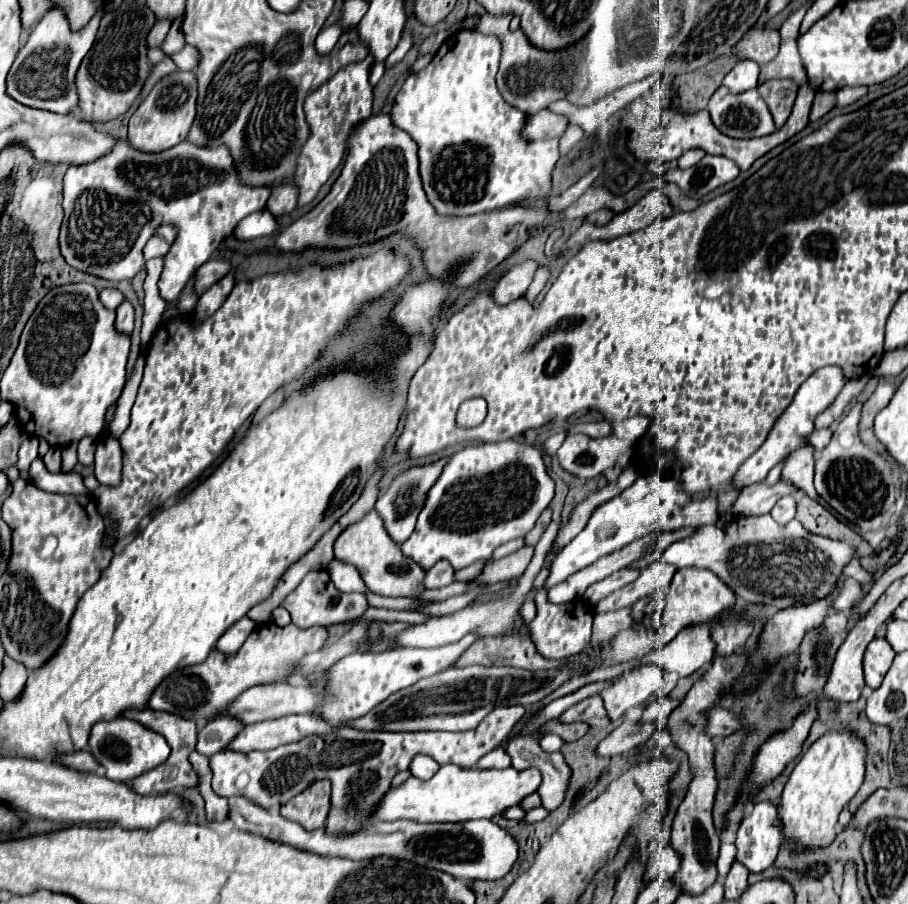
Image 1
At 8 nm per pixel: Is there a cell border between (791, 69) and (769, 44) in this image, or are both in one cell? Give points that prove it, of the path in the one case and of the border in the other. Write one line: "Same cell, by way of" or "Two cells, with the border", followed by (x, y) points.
Two cells, with the border (761, 66), (767, 65), (769, 62), (771, 62), (771, 60), (776, 59), (779, 53), (780, 43), (782, 39)

